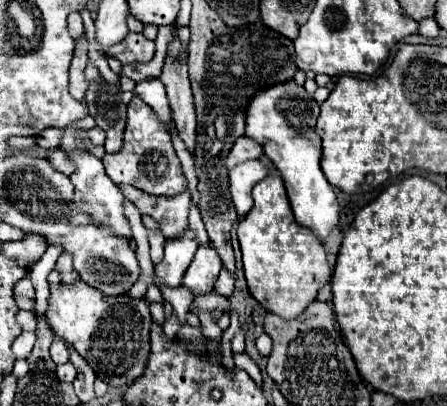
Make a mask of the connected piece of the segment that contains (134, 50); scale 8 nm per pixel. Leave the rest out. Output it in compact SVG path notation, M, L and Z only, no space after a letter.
M129 33L119 45L111 45L111 49L107 49L107 57L119 59L123 65L147 63L153 59L153 53L155 43L139 33Z

